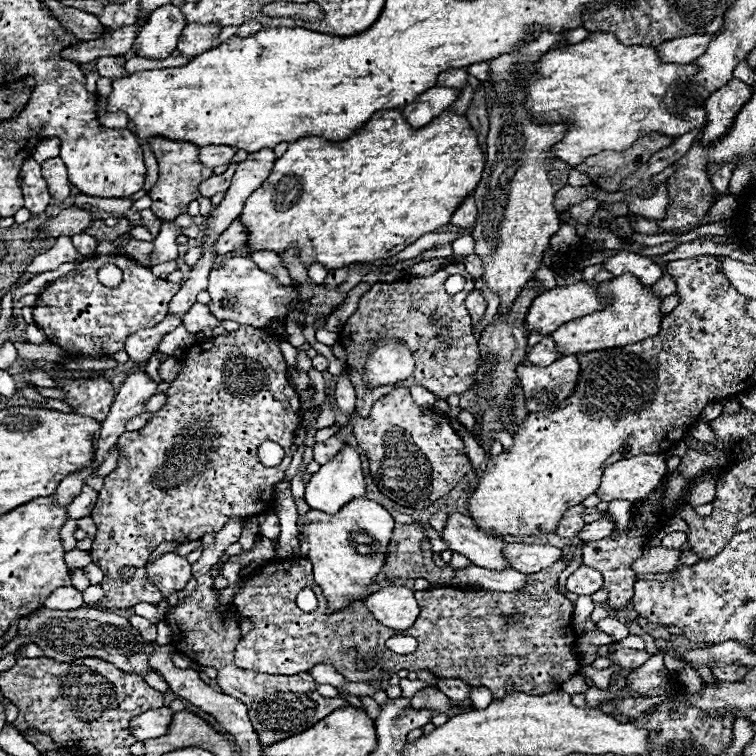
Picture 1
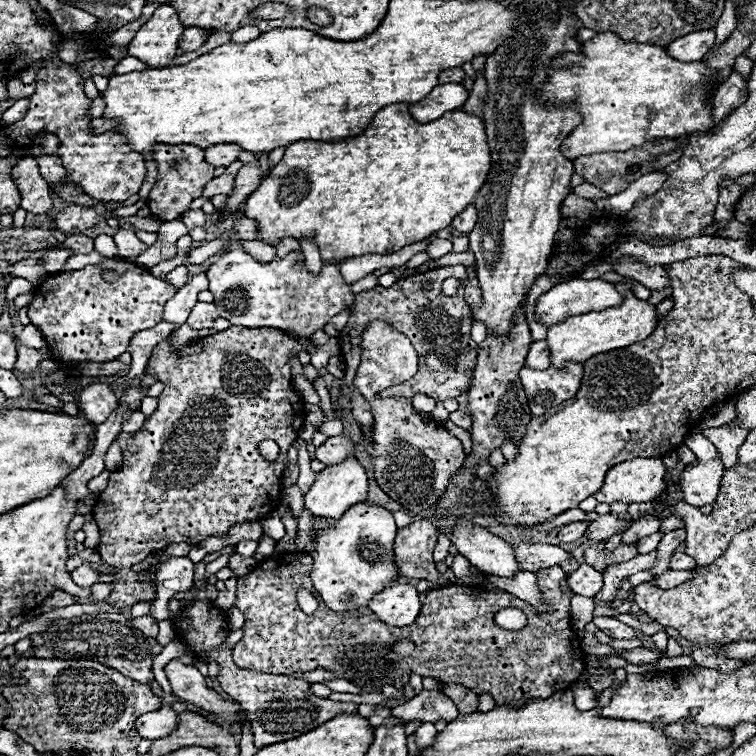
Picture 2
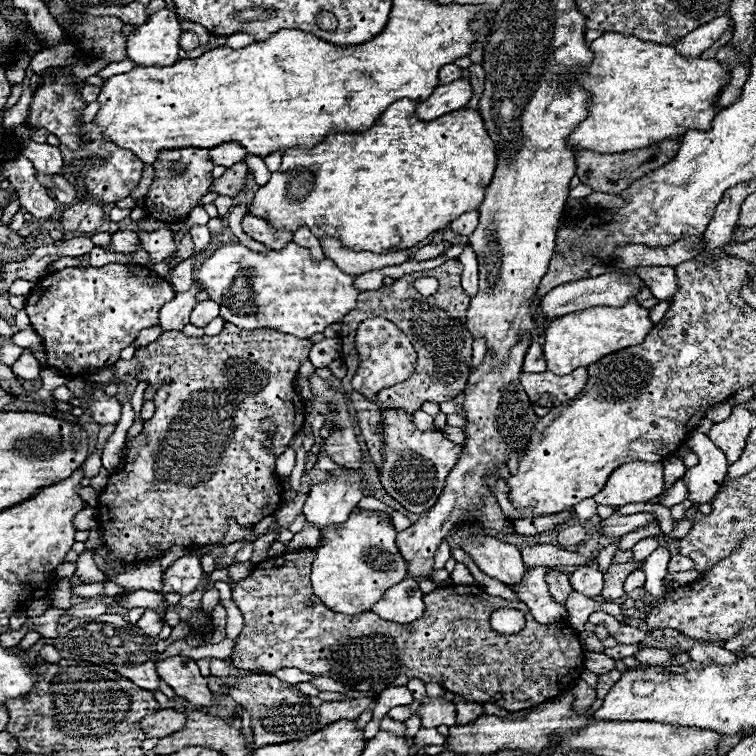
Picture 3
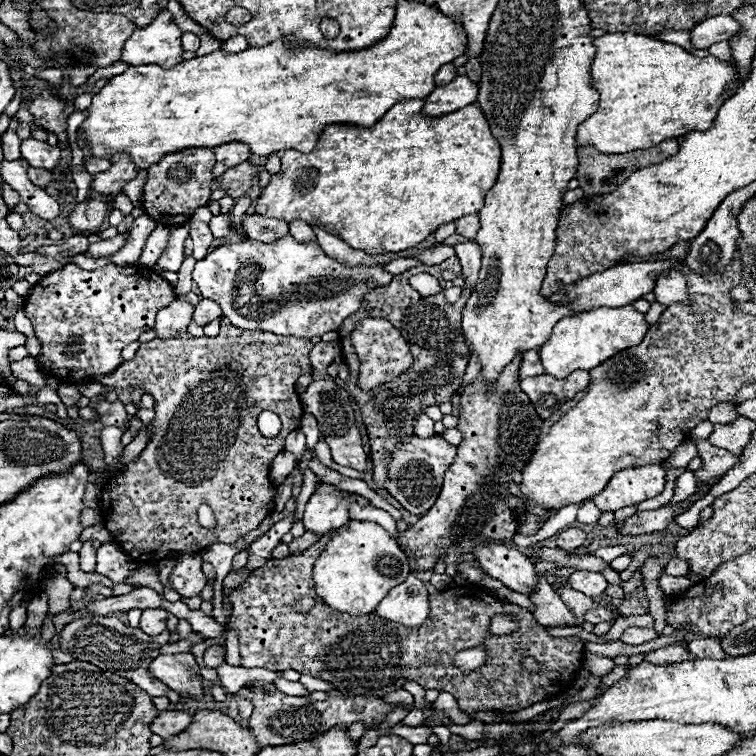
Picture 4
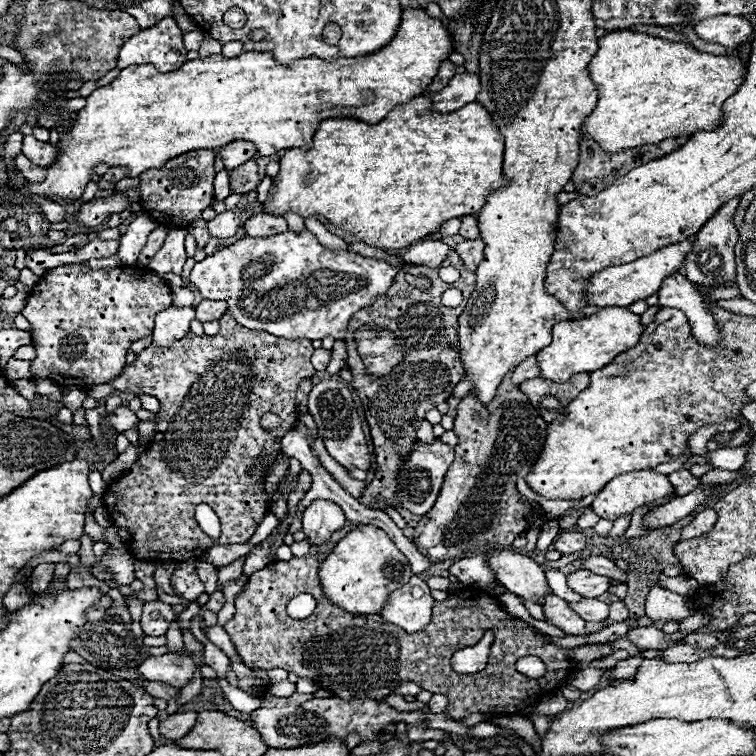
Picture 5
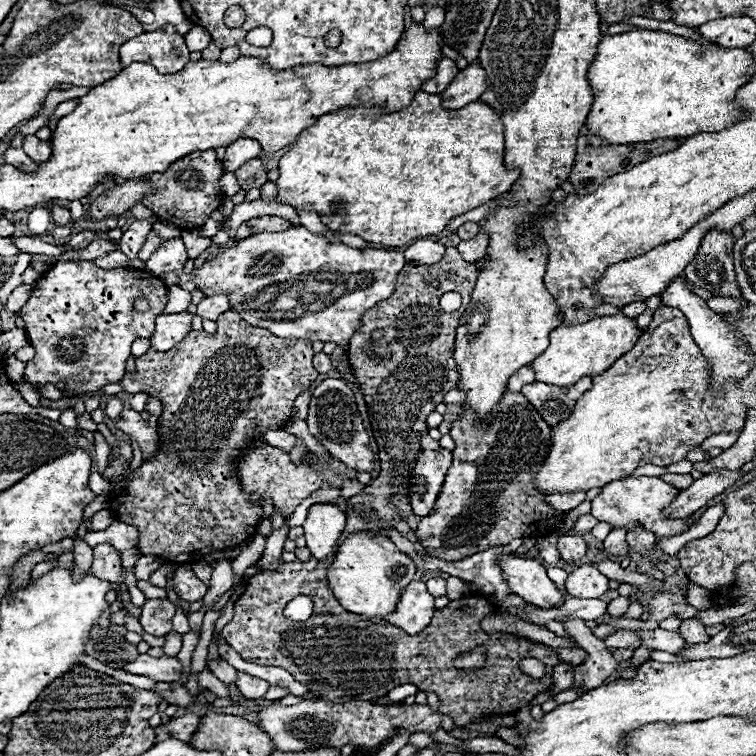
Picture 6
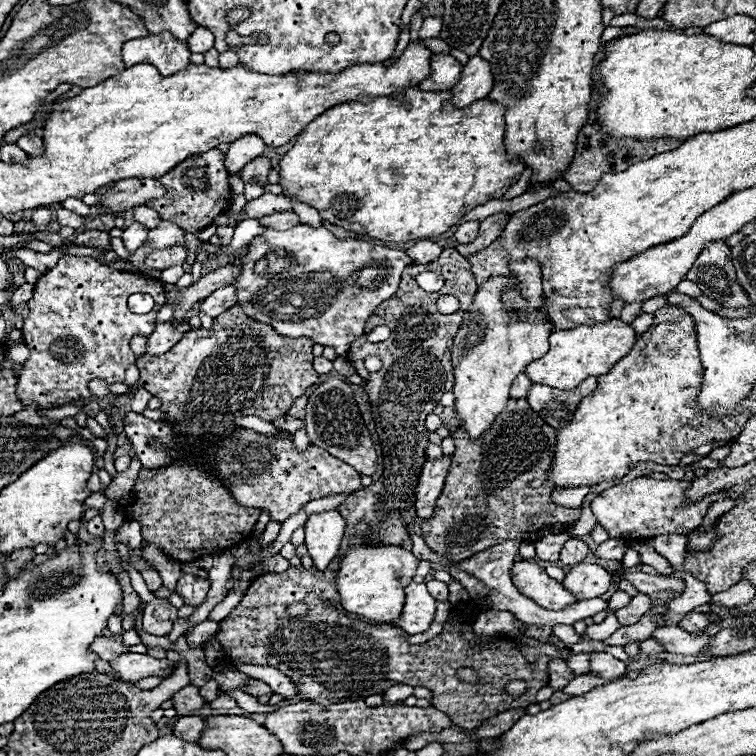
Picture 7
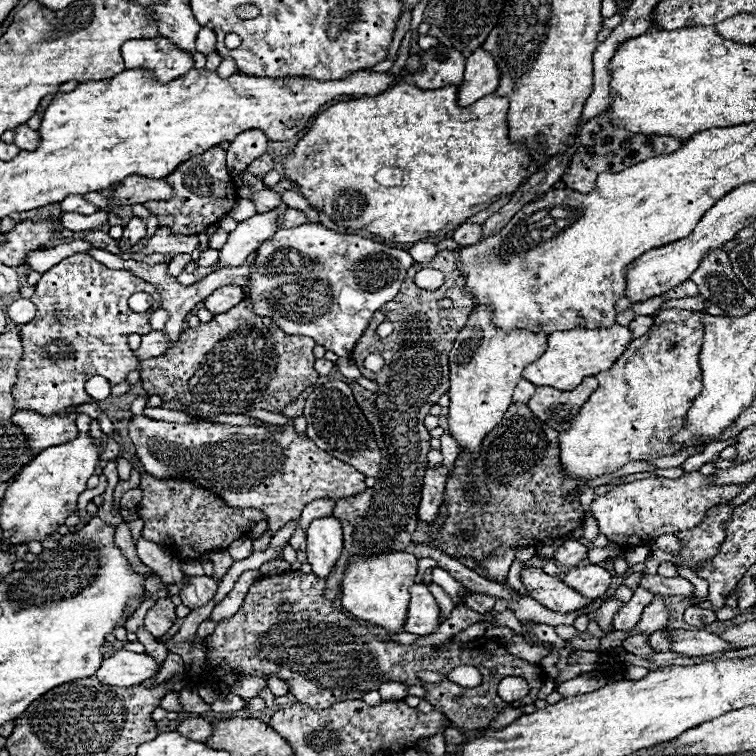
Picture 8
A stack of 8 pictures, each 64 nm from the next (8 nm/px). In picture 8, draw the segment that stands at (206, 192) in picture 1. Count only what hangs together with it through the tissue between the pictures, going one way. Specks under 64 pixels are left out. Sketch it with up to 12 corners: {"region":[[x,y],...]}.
{"region":[[270,154],[256,158],[246,174],[264,178],[274,168]]}

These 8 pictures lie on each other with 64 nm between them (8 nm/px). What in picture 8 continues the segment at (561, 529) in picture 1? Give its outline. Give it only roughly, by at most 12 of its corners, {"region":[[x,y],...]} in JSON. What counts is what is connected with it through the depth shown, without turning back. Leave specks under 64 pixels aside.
{"region":[[566,540],[554,560],[562,566],[578,566],[588,548],[578,540]]}

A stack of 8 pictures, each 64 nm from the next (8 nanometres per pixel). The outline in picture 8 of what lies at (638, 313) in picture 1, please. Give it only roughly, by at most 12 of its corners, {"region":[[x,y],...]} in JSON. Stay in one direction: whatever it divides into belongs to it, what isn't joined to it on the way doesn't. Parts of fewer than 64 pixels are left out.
{"region":[[628,326],[574,328],[522,372],[536,386],[574,390],[610,370]]}

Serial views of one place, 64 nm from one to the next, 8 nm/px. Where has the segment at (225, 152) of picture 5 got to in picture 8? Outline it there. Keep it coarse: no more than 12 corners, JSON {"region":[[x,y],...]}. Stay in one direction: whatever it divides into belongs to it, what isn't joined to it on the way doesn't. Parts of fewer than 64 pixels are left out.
{"region":[[260,130],[238,134],[228,148],[228,170],[242,174],[266,152]]}

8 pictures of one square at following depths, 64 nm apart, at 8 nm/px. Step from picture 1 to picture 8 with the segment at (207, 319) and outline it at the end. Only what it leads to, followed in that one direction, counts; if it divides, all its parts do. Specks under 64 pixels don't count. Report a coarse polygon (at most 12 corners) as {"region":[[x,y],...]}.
{"region":[[224,286],[204,300],[204,308],[222,314],[242,298],[240,286]]}

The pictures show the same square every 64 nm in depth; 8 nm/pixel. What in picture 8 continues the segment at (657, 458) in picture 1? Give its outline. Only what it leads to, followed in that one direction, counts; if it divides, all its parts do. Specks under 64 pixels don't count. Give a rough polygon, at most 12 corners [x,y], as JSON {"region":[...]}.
{"region":[[700,472],[644,478],[594,498],[622,548],[700,524],[738,484]]}

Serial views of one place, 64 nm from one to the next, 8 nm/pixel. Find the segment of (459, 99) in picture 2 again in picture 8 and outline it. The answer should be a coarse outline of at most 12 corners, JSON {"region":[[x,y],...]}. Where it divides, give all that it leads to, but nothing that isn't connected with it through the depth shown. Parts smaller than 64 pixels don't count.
{"region":[[478,48],[466,58],[458,104],[468,106],[498,88],[494,58]]}

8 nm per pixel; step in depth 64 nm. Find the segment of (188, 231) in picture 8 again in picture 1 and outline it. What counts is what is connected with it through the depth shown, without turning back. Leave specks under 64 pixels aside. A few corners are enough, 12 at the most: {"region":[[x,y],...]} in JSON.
{"region":[[152,138],[160,166],[150,210],[164,222],[184,214],[212,170],[198,146]]}

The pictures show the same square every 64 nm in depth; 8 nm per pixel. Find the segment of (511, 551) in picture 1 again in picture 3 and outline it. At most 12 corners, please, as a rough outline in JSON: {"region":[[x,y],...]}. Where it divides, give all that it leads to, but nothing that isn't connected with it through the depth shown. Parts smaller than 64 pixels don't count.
{"region":[[552,544],[524,546],[522,562],[536,566],[586,566],[592,564],[577,552]]}

